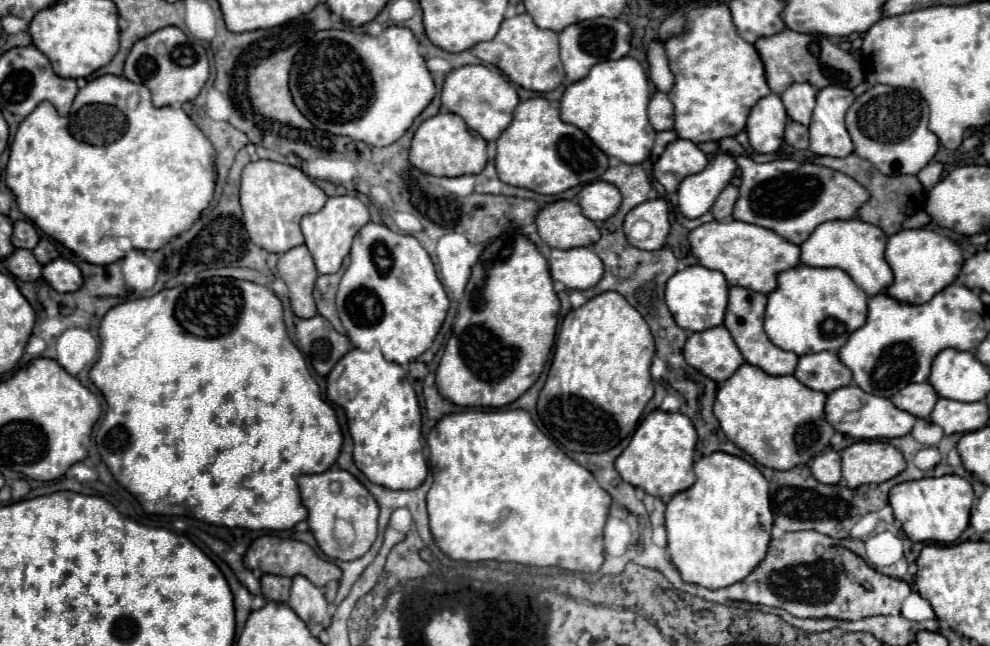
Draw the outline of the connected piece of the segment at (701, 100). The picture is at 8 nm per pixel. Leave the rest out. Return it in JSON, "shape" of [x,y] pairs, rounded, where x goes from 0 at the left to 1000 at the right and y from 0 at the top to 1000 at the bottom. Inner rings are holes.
{"shape":[[[732,6],[698,15],[694,22],[692,53],[676,59],[672,77],[682,115],[682,133],[676,142],[676,155],[682,164],[684,214],[708,223],[744,211],[753,198],[757,170],[763,158],[779,146],[763,71],[740,46],[738,22]]]}

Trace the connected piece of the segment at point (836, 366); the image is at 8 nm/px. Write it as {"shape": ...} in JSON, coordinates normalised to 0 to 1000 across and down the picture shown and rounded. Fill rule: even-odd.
{"shape":[[[843,545],[813,548],[807,554],[803,585],[819,604],[839,610],[845,601],[858,598],[862,588],[860,573],[847,557]]]}

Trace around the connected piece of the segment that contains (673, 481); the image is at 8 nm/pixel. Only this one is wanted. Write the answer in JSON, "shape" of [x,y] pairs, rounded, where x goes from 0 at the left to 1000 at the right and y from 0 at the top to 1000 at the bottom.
{"shape":[[[660,635],[641,666],[635,690],[621,712],[621,724],[631,746],[649,755],[654,765],[670,771],[680,768],[702,746],[700,731],[700,700],[704,687],[704,669],[700,653],[686,638]]]}

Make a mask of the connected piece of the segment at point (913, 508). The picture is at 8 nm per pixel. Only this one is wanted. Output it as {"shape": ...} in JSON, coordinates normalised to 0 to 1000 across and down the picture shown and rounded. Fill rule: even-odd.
{"shape":[[[951,737],[951,740],[930,740],[922,746],[912,746],[900,755],[898,780],[902,799],[910,820],[920,839],[965,839],[973,820],[979,814],[979,793],[983,783],[983,755],[971,737]]]}

